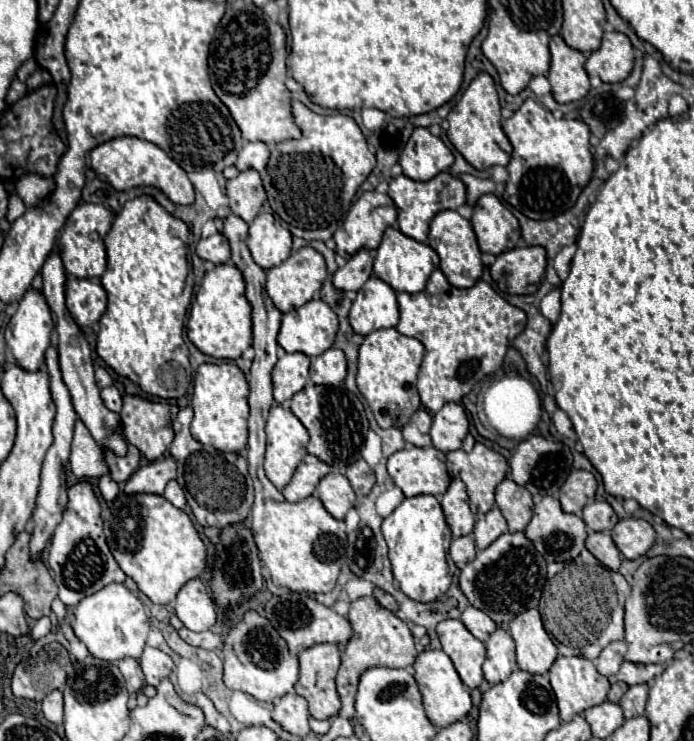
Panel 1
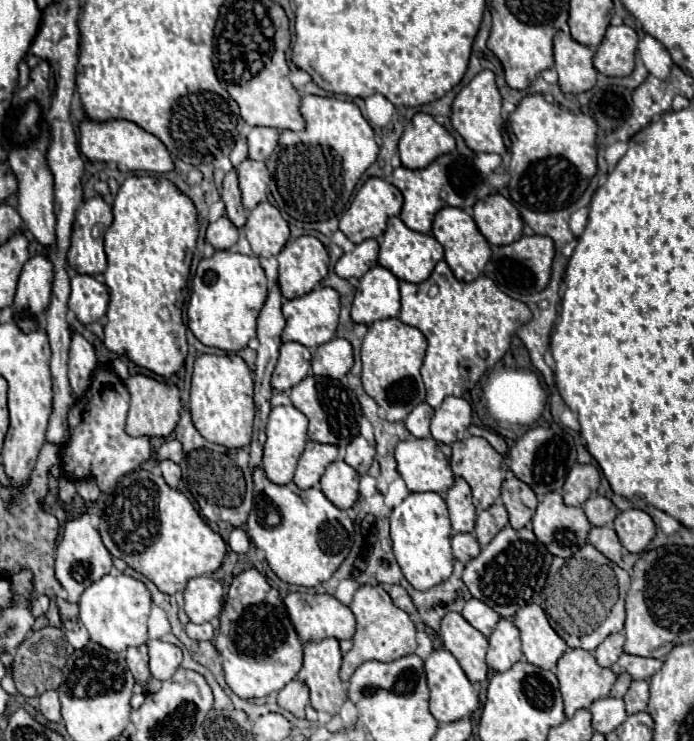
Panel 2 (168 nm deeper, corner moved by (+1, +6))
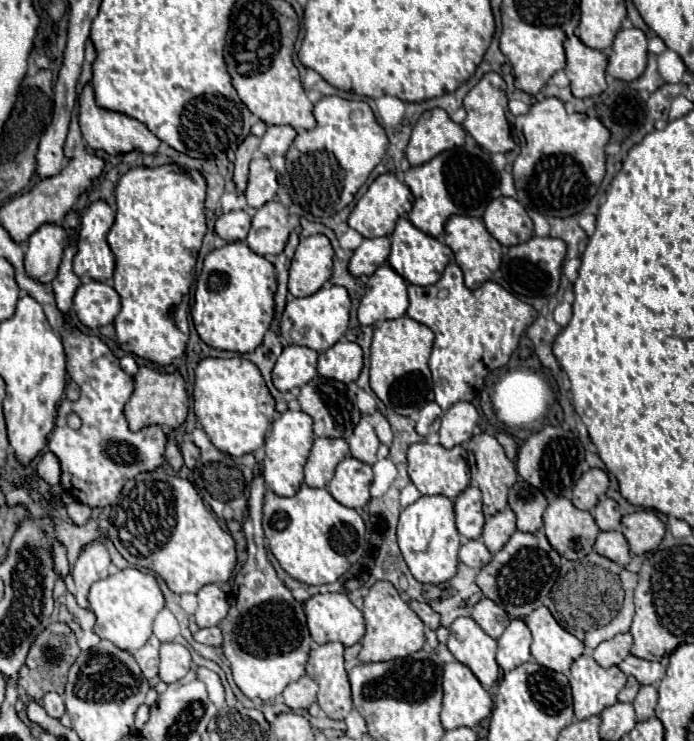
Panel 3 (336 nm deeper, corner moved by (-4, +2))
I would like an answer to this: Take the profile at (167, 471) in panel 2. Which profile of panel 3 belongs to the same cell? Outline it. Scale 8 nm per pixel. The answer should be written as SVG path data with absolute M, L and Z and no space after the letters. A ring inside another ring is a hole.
M166 437L166 461L174 471L180 471L180 467L184 465L180 447L178 447L176 439L172 439L172 437Z

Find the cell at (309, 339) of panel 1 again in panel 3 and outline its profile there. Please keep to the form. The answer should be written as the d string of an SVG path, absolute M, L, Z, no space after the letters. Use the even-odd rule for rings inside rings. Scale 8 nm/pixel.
M324 285L310 297L296 297L286 303L286 309L280 319L280 333L290 345L304 345L314 351L326 351L336 341L340 341L348 329L350 317L350 297L344 287Z

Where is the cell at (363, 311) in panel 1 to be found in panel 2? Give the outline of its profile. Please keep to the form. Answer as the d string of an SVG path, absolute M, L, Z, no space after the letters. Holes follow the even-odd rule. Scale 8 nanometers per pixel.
M375 265L359 279L351 319L355 323L369 325L379 319L397 317L399 309L399 279L385 267Z

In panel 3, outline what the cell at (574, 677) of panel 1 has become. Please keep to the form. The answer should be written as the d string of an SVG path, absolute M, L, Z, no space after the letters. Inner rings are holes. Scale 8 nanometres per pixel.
M590 655L578 657L570 669L574 715L578 719L600 715L606 707L618 701L624 683L626 675L618 667L604 669Z

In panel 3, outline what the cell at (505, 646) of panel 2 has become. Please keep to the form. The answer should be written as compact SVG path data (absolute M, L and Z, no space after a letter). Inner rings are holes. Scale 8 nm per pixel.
M512 619L506 627L504 635L498 639L498 655L496 661L504 671L510 671L532 659L530 655L532 635L528 625L522 619Z

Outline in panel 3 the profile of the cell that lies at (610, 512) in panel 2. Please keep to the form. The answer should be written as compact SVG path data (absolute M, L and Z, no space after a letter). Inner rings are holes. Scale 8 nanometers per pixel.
M602 497L596 505L596 509L592 511L594 515L594 521L596 525L602 529L602 531L614 531L614 529L620 529L620 519L622 519L622 509L620 505L610 499L610 497Z

